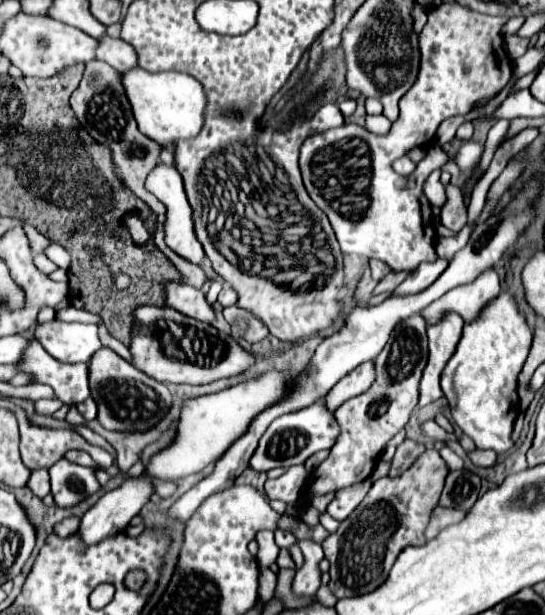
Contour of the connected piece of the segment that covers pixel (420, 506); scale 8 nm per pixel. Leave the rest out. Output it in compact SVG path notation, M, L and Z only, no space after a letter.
M427 450L407 472L397 478L377 480L357 510L341 522L335 534L325 540L325 558L331 562L329 590L337 598L363 596L377 590L389 576L399 552L405 546L427 542L425 528L433 508L439 504L449 468L437 450Z

